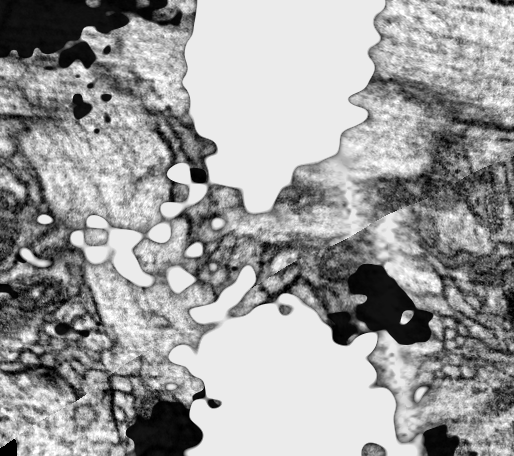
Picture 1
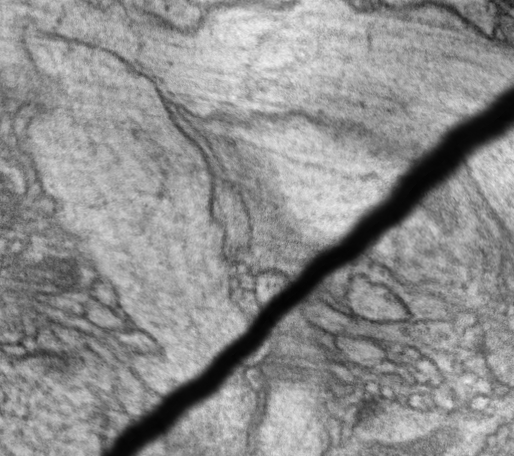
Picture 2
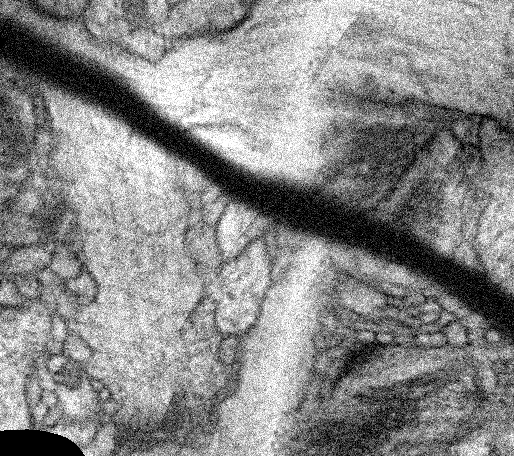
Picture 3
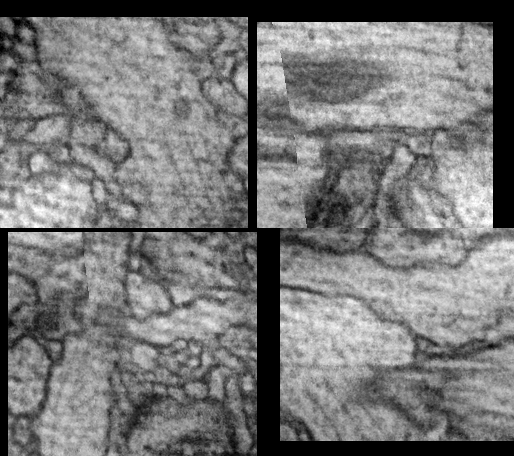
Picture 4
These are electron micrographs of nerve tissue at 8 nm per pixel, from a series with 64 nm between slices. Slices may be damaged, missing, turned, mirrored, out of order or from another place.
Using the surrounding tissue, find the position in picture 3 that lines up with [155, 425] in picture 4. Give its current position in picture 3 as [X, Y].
[374, 373]

